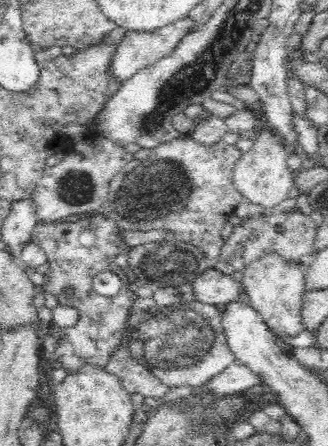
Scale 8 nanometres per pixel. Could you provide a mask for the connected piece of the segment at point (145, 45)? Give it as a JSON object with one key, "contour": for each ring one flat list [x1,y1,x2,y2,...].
{"contour":[[187,16,152,31,127,30,114,54,111,73,125,82,141,69,170,55,194,24]]}

